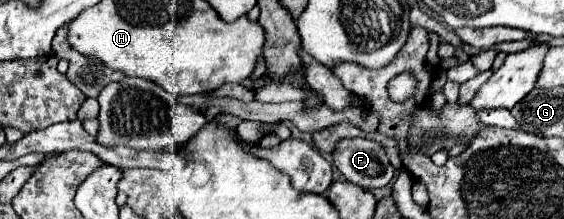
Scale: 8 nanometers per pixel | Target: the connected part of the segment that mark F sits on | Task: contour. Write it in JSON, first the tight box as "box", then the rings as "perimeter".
{"box":[331,138,395,190],"perimeter":[[[343,138],[331,156],[345,180],[365,190],[381,188],[395,176],[395,168],[389,162],[385,148],[375,140]]]}

